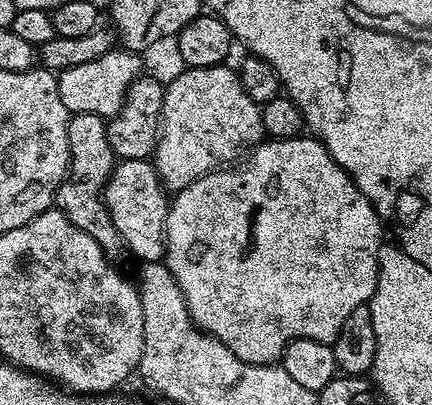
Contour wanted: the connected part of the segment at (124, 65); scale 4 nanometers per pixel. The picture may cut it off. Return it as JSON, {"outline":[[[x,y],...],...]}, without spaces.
{"outline":[[[114,48],[106,52],[106,56],[98,56],[98,60],[89,60],[86,64],[59,71],[58,96],[62,96],[62,104],[66,104],[69,115],[93,114],[105,120],[113,118],[122,108],[126,92],[134,80],[141,77],[140,58],[139,53]]]}

